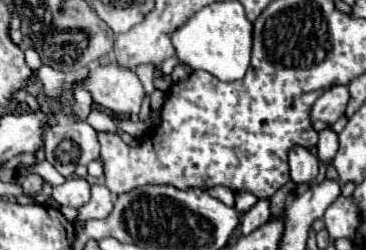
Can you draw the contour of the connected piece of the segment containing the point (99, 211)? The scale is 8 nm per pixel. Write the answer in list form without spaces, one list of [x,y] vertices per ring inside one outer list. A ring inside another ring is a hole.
[[[94,183],[92,185],[92,197],[90,197],[90,201],[84,207],[80,207],[80,219],[82,221],[104,219],[104,217],[108,217],[108,213],[112,211],[112,207],[114,207],[112,193],[104,185]]]

